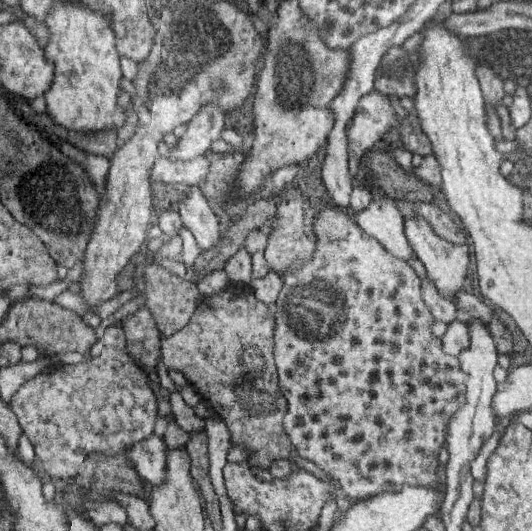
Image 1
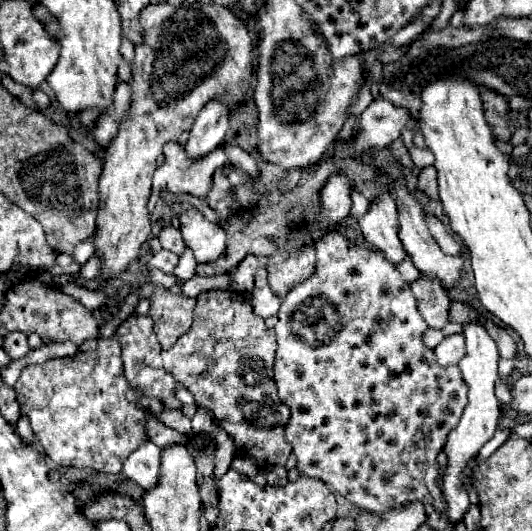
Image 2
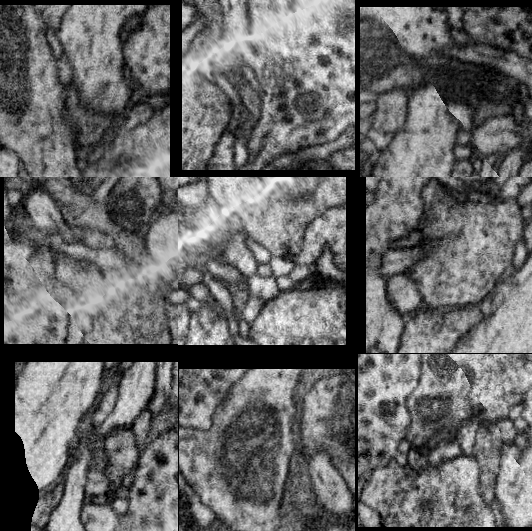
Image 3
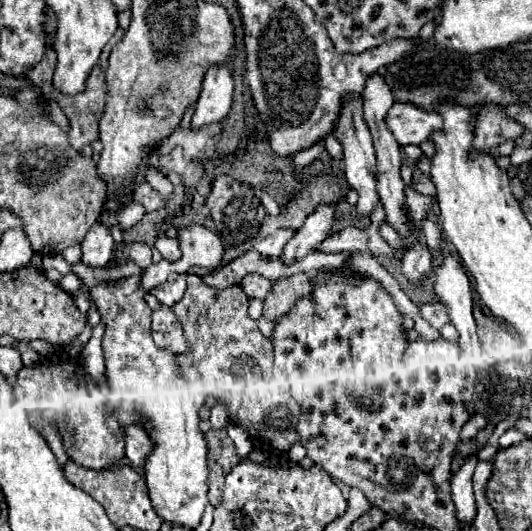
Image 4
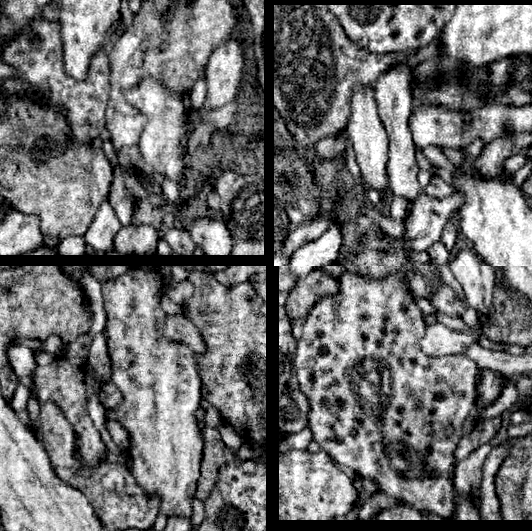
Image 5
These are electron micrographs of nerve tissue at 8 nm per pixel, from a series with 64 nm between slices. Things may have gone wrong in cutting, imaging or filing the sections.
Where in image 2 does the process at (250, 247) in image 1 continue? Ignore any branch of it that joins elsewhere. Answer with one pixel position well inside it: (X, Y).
(262, 248)

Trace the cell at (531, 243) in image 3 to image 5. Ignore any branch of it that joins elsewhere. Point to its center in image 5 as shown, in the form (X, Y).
(32, 302)

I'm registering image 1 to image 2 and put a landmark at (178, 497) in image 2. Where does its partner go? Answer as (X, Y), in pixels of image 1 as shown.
(179, 486)

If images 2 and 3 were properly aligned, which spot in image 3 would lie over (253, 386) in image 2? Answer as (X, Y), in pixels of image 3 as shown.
(444, 375)

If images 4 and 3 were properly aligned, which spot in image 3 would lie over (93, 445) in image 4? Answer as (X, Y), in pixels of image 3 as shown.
(456, 282)

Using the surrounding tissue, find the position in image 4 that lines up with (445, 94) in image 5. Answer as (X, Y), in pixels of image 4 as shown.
(429, 91)

